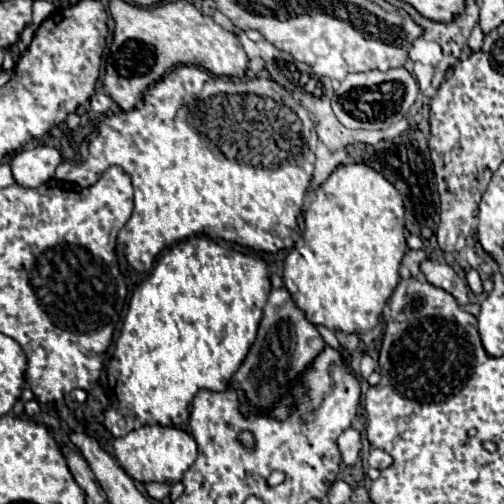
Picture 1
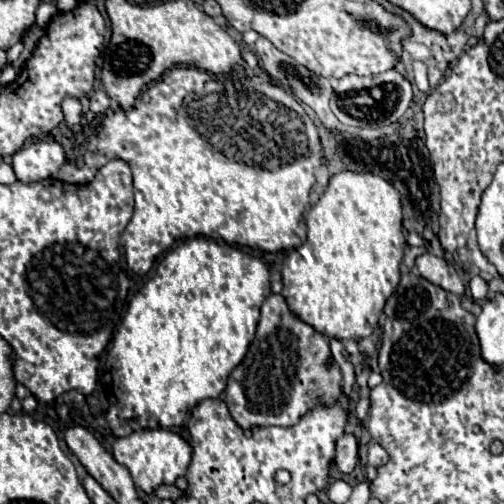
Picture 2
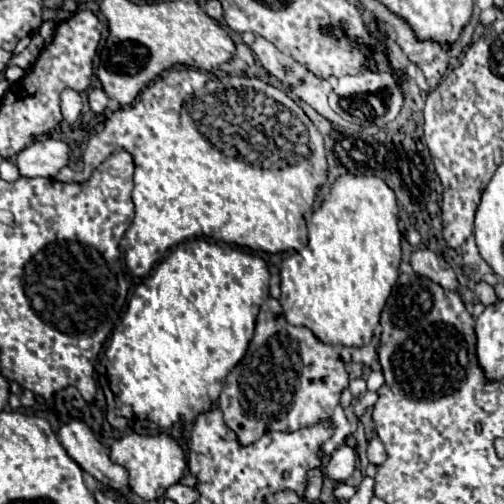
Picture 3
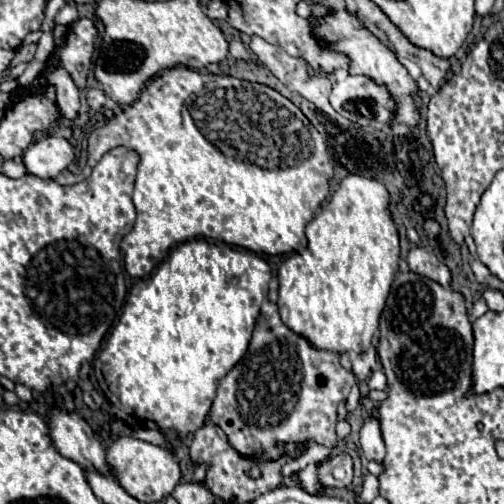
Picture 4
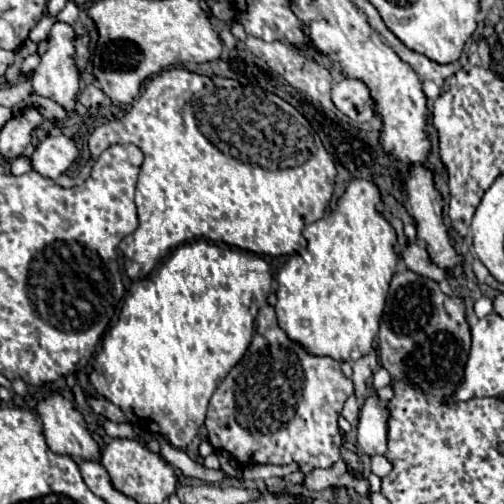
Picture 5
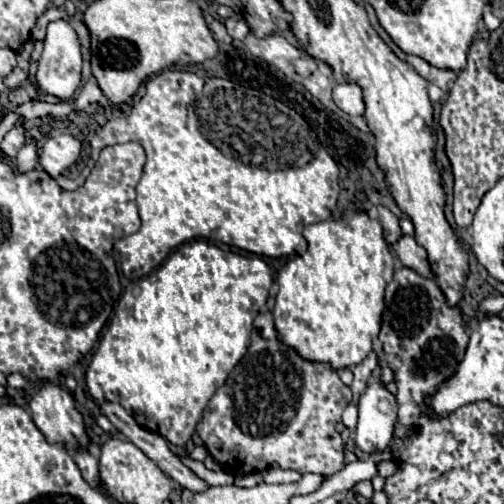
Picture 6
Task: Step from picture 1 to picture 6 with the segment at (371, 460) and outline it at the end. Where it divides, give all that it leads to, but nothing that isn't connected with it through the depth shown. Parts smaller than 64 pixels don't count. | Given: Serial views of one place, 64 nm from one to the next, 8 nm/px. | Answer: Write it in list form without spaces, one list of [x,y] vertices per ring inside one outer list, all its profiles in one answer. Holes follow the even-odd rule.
[[[380,380],[366,386],[358,400],[356,448],[362,452],[378,452],[390,446],[398,420],[398,402]]]

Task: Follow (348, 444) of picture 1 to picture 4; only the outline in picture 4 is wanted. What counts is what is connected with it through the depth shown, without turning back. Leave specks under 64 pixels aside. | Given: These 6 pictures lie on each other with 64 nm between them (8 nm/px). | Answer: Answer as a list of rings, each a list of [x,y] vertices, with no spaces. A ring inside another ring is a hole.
[[[334,454],[318,466],[320,486],[350,488],[353,478],[353,460],[348,454]]]

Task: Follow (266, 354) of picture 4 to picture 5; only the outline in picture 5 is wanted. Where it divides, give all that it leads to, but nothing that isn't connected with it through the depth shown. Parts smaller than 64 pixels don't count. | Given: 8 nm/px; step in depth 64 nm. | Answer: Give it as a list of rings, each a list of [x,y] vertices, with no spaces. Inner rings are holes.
[[[264,306],[254,320],[254,338],[248,352],[224,378],[208,404],[204,422],[208,442],[212,444],[214,452],[226,450],[232,460],[238,462],[240,470],[252,464],[298,464],[300,472],[304,474],[316,468],[332,468],[340,460],[342,448],[338,418],[344,402],[352,394],[352,382],[342,376],[340,364],[332,358],[306,354],[300,344],[288,340],[288,336],[284,336],[284,330],[278,328],[274,308]]]

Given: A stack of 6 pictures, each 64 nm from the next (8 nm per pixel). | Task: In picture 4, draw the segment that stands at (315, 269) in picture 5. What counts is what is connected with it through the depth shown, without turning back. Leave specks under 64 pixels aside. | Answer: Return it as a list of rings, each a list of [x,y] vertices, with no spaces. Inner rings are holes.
[[[350,174],[340,182],[340,188],[334,192],[330,204],[326,204],[316,218],[306,226],[307,249],[302,254],[292,254],[278,270],[280,280],[280,296],[278,296],[278,312],[282,322],[298,336],[306,338],[314,348],[328,350],[336,354],[344,352],[366,352],[370,348],[372,336],[378,330],[378,320],[382,308],[386,304],[390,284],[396,276],[400,246],[398,246],[398,230],[388,214],[388,190],[364,176]]]

